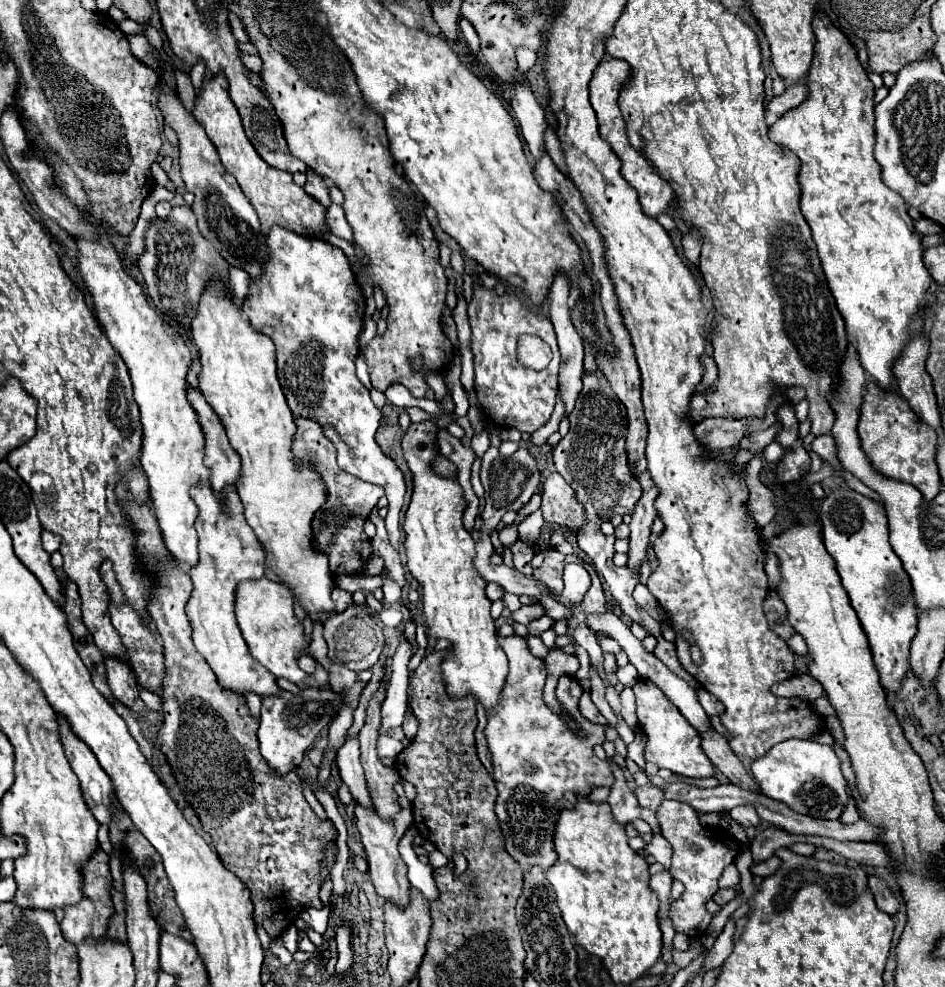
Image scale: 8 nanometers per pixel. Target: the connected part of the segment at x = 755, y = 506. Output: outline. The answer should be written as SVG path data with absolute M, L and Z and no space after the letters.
M753 458L745 466L745 472L743 472L743 480L745 480L747 490L749 490L747 508L749 508L749 512L755 518L759 528L769 524L773 520L773 516L777 514L777 508L773 504L773 492L767 486L763 486L759 480L761 466L763 466L763 462L759 458Z

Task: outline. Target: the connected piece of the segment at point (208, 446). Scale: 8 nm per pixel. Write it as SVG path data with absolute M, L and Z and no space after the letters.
M189 384L189 404L193 404L201 430L205 432L205 466L211 472L209 482L213 486L213 492L221 496L225 484L237 482L241 474L241 460L237 458L237 452L233 452L217 414L205 402L201 392L195 390L191 384Z

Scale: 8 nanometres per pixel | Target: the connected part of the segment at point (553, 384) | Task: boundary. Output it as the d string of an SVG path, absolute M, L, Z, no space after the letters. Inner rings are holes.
M475 278L473 298L469 304L469 322L473 330L473 360L475 360L475 392L481 410L497 426L511 426L519 432L539 430L555 408L557 398L557 370L559 370L559 348L551 320L543 314L533 312L533 308L515 294L497 296L493 290L483 290ZM521 334L535 334L543 338L551 350L553 360L545 370L523 368L517 362L515 348Z

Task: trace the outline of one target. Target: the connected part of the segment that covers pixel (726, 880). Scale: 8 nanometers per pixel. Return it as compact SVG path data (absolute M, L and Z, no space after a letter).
M734 863L725 868L721 877L719 878L718 885L720 889L732 888L740 882L740 874Z

